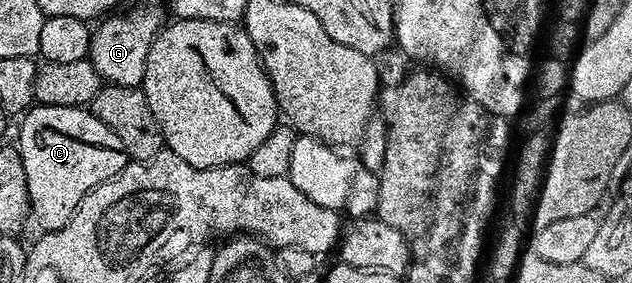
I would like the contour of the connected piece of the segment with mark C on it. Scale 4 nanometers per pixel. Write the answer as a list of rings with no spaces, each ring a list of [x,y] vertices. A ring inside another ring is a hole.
[[[39,106],[30,107],[21,115],[22,127],[18,130],[16,149],[24,164],[24,176],[28,184],[30,197],[30,214],[42,225],[43,231],[59,230],[72,220],[80,200],[92,192],[100,184],[104,184],[112,176],[116,176],[126,166],[128,161],[124,144],[120,144],[120,136],[108,128],[90,113],[89,109],[81,106]]]

